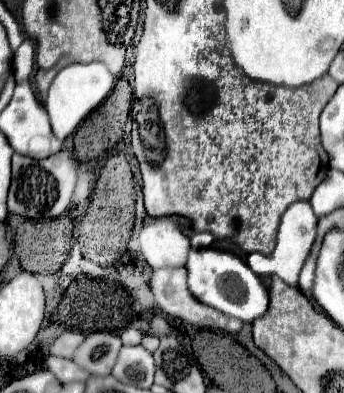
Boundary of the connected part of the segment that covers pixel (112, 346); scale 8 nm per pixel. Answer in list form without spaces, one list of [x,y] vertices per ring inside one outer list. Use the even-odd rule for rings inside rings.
[[[96,331],[96,333],[90,333],[84,339],[84,343],[78,347],[74,361],[82,369],[94,375],[110,375],[112,367],[116,365],[120,347],[122,347],[122,341],[118,335]]]

